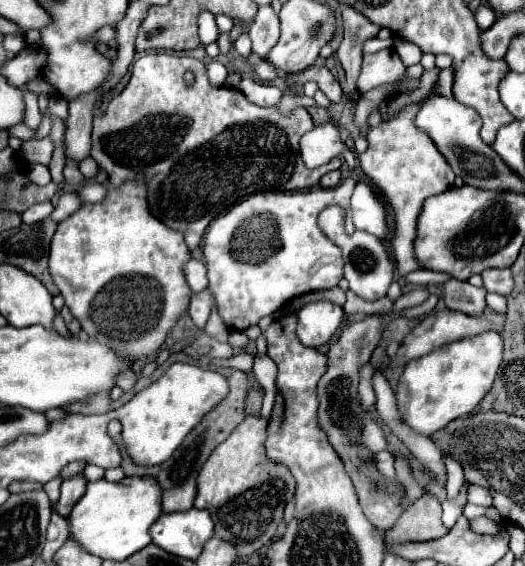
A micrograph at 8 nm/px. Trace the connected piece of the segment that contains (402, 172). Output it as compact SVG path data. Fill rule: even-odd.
M410 105L402 109L396 117L382 121L378 127L368 131L368 149L360 155L360 167L362 171L382 189L384 197L388 199L394 219L396 219L396 233L390 239L394 249L394 259L398 273L406 275L412 271L422 269L418 265L418 259L412 251L412 241L416 237L416 223L418 213L424 205L424 201L432 195L440 195L454 183L454 171L444 161L442 153L438 153L436 145L430 141L430 137L414 127L414 115L418 111L418 105Z

